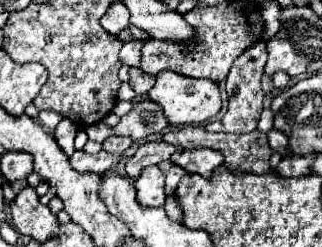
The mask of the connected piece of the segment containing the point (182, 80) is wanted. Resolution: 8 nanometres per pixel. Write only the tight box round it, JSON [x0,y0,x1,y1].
[147,70,221,124]

